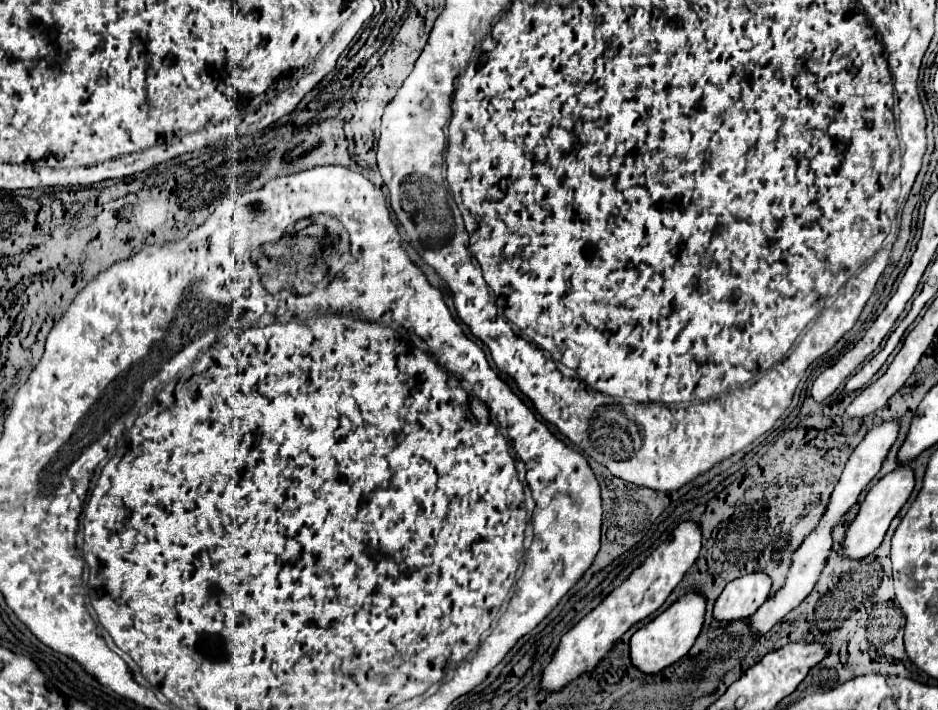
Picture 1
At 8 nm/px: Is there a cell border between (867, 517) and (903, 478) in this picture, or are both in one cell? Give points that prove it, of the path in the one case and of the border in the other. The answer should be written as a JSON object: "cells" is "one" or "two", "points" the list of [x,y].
{"cells":"one","points":[[887,500]]}

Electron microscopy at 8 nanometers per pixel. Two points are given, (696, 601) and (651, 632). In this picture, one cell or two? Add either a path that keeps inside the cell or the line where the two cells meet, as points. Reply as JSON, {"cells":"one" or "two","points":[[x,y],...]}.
{"cells":"one","points":[[673,617]]}

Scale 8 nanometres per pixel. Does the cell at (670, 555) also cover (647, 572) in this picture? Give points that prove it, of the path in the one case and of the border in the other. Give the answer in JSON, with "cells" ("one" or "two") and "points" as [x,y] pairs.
{"cells":"one","points":[[661,566]]}

